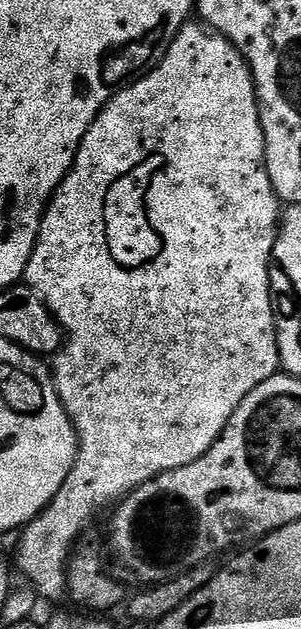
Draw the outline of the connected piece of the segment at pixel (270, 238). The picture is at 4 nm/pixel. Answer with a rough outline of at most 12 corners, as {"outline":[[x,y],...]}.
{"outline":[[186,24],[116,91],[25,269],[71,476],[17,566],[281,366],[253,74]]}

